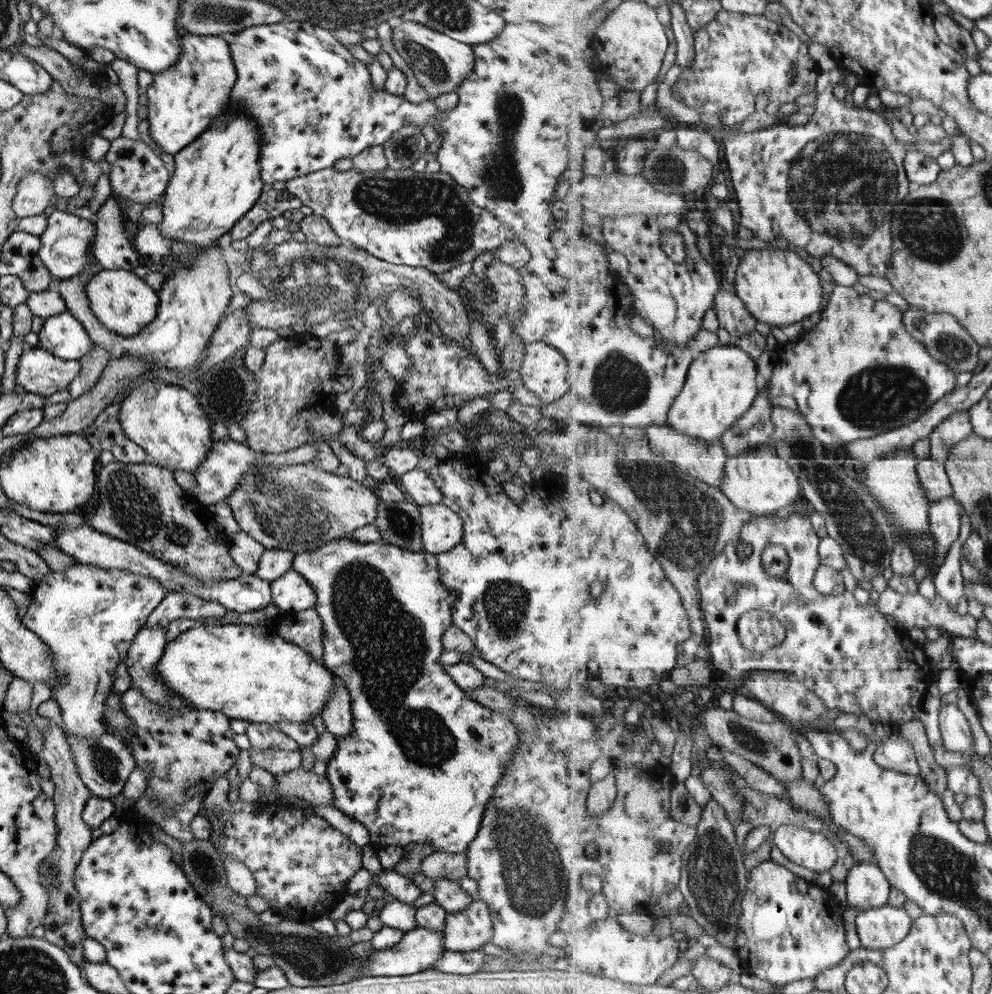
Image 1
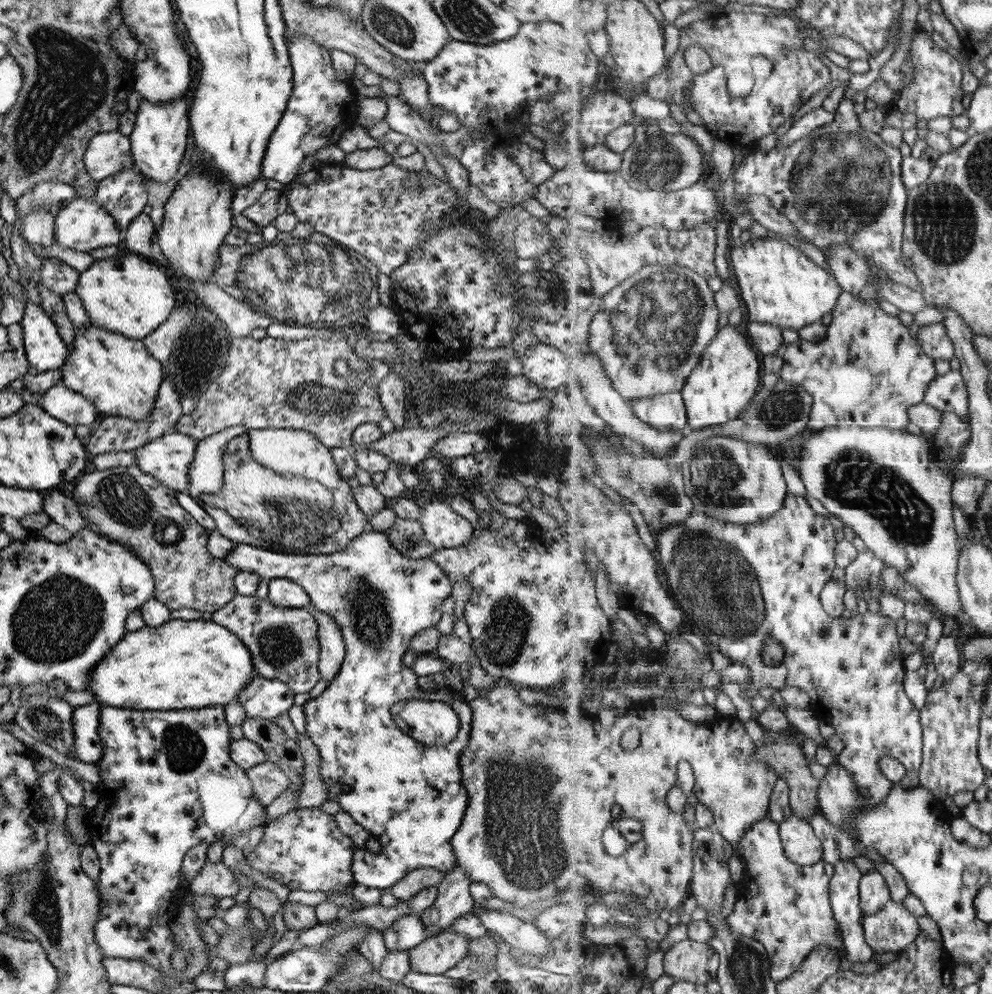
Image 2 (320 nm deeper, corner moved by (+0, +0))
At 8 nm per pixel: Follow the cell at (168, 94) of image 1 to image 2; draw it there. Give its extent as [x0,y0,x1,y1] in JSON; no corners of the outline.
[128,96,189,182]

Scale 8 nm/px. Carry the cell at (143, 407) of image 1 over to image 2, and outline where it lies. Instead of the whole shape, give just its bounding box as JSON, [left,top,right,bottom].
[59,325,164,419]

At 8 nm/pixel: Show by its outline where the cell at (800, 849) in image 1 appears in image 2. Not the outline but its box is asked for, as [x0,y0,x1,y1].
[780,815,824,866]

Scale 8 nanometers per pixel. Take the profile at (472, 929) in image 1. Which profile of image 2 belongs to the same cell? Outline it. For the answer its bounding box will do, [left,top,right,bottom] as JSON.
[407,930,468,975]

